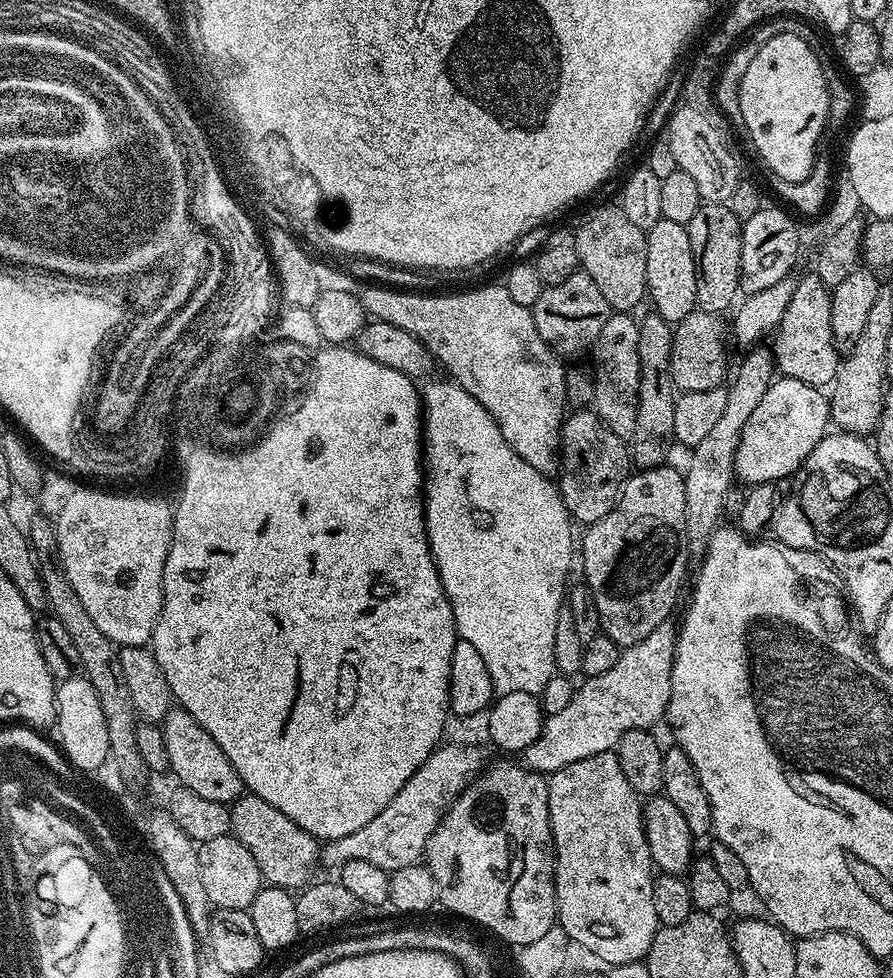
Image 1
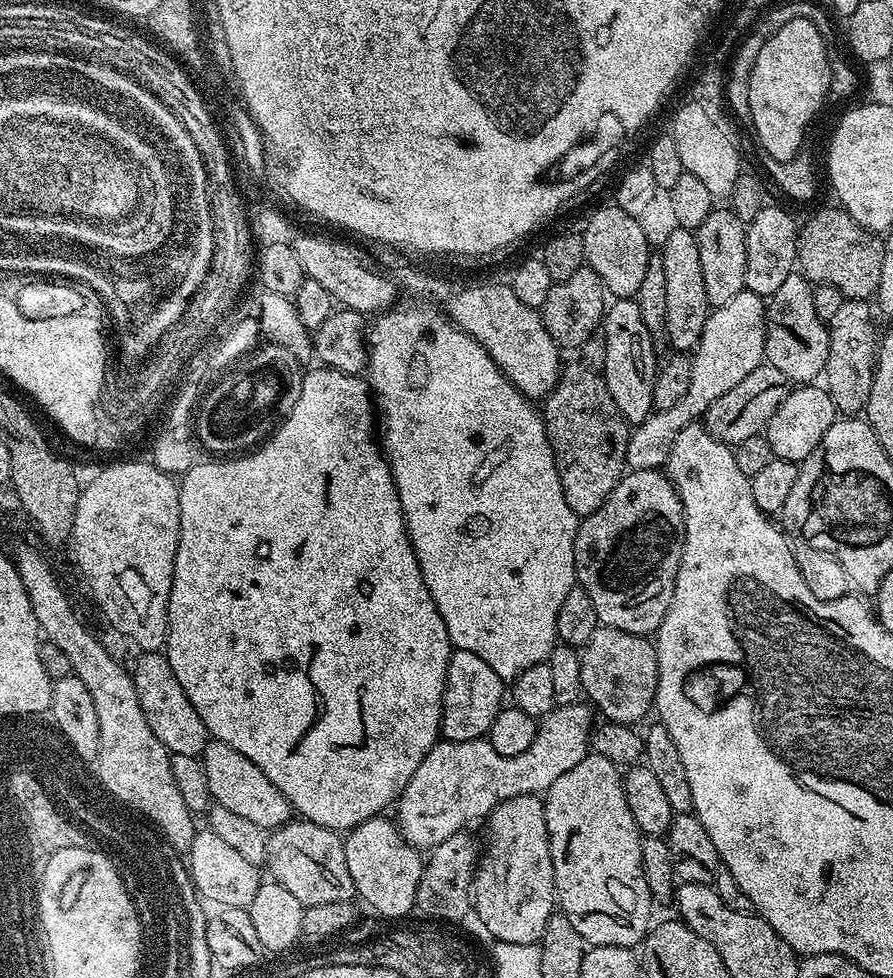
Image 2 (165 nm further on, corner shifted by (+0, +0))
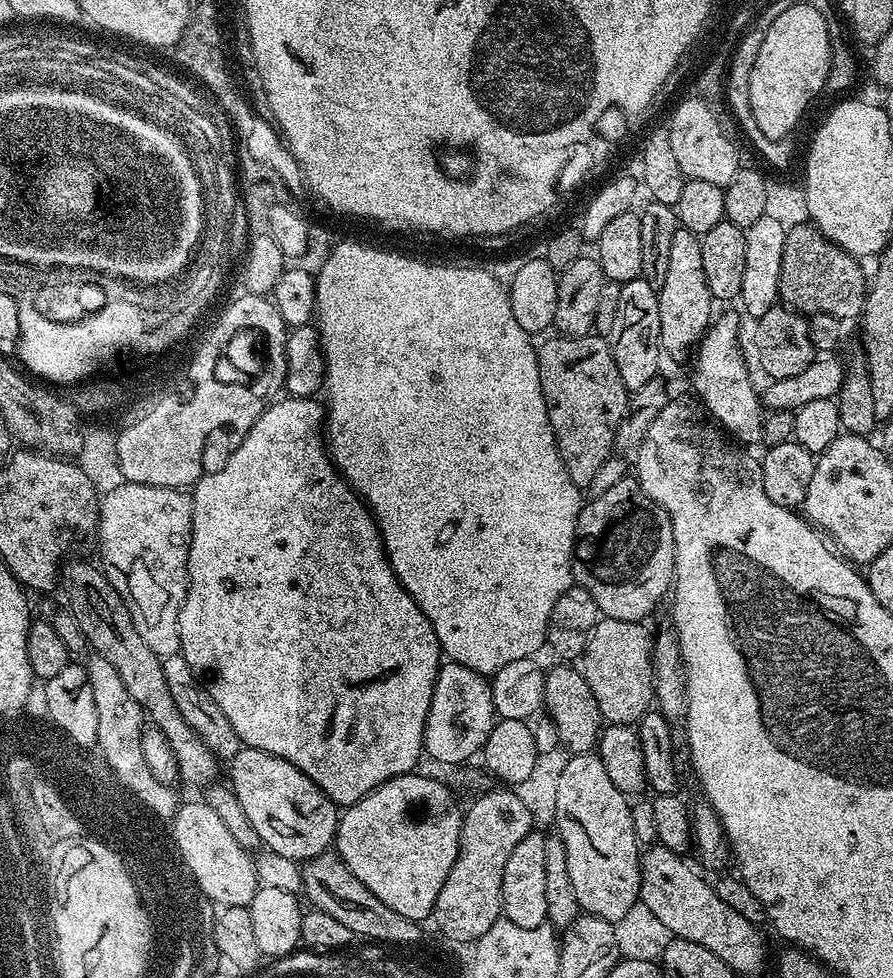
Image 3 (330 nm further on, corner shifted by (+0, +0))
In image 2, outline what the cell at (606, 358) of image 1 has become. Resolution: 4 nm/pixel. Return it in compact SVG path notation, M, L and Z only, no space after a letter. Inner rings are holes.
M616 298L607 305L602 329L606 338L606 358L602 369L606 390L610 390L610 398L614 398L614 406L618 406L624 421L629 426L638 425L654 411L657 345L653 344L650 330L646 330L646 322L642 322L637 301L632 298Z

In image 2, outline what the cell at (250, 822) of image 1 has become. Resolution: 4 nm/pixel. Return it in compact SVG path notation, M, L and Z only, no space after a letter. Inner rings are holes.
M303 818L289 819L288 823L281 824L278 828L273 828L267 833L266 854L264 855L264 864L275 883L286 886L298 902L306 906L322 906L326 902L342 902L343 900L352 900L356 887L350 878L350 870L346 870L346 850L344 842L339 832L332 832L329 828L323 828L317 824L312 824L309 820Z

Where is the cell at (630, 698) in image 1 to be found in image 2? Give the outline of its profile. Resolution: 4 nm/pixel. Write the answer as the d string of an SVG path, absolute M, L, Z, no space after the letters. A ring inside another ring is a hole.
M584 702L554 707L539 721L534 742L530 742L530 750L517 756L498 754L498 750L494 750L487 738L466 742L441 739L428 751L426 758L422 758L422 766L414 770L414 778L410 778L406 790L402 790L399 800L394 805L394 820L399 827L400 835L412 848L431 850L446 842L446 838L465 831L472 826L468 824L474 823L475 820L483 821L503 800L515 796L540 796L547 793L548 788L554 786L554 782L558 782L562 774L566 774L566 770L578 766L582 758L590 755L594 731L592 716L594 717L593 709Z

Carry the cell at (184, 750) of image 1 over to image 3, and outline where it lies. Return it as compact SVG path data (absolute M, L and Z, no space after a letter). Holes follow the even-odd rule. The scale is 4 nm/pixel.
M247 746L241 747L235 758L229 761L228 768L229 785L267 851L300 864L320 856L331 847L340 812L308 775L285 759Z

